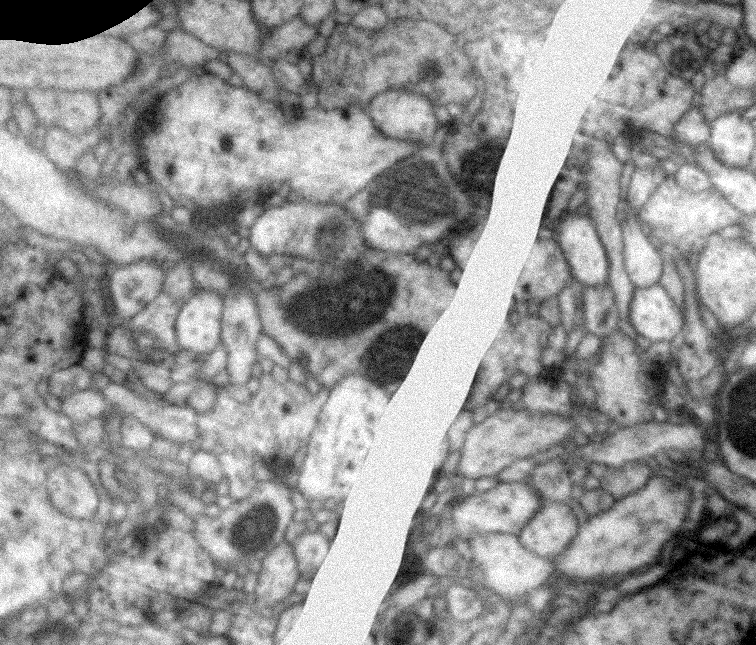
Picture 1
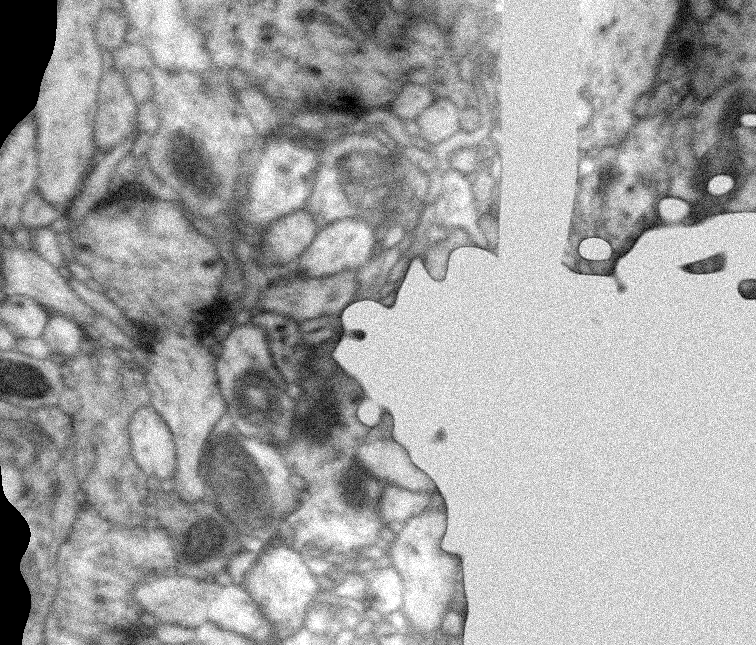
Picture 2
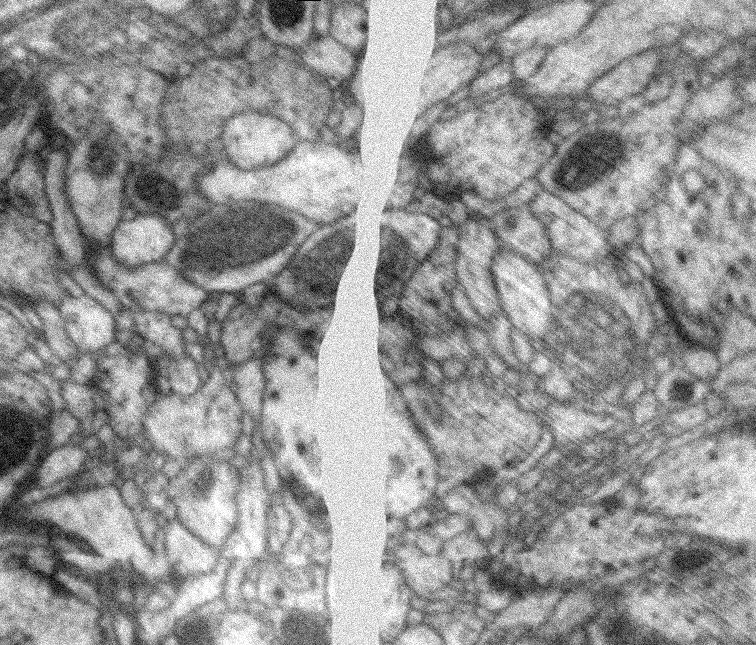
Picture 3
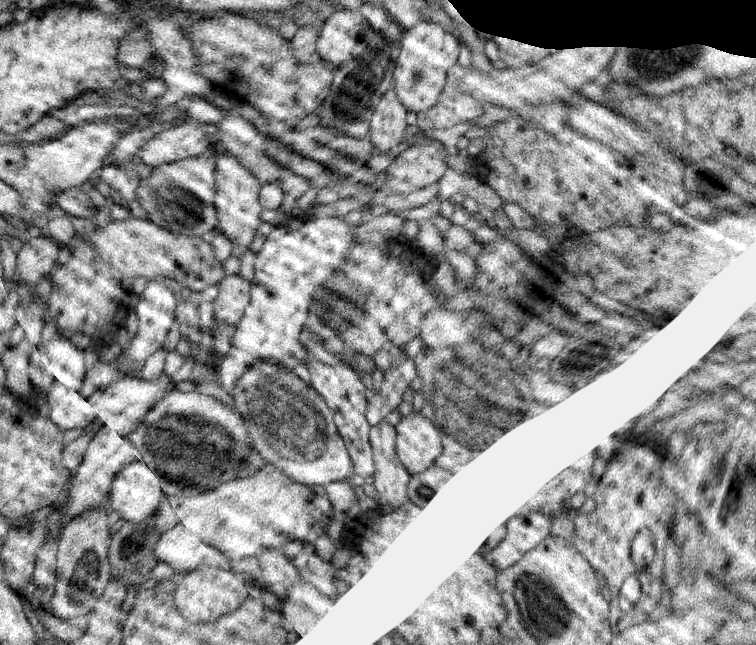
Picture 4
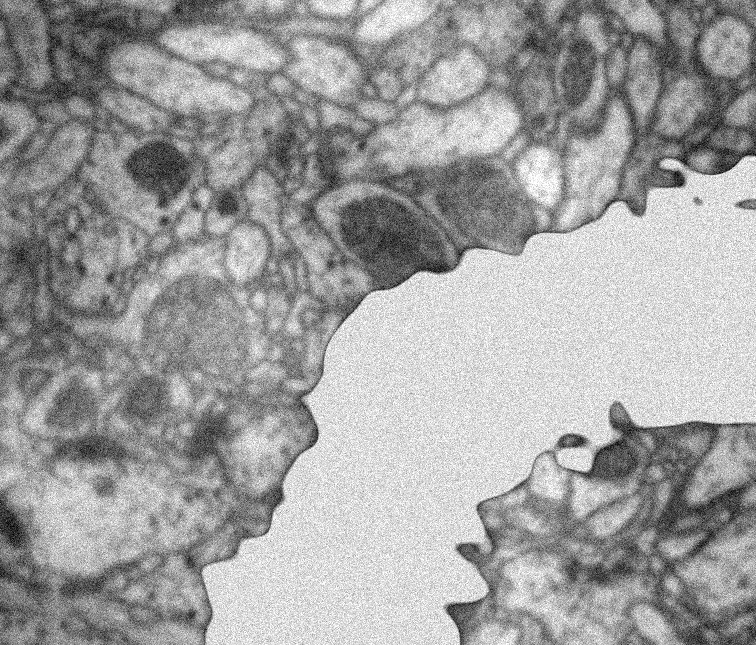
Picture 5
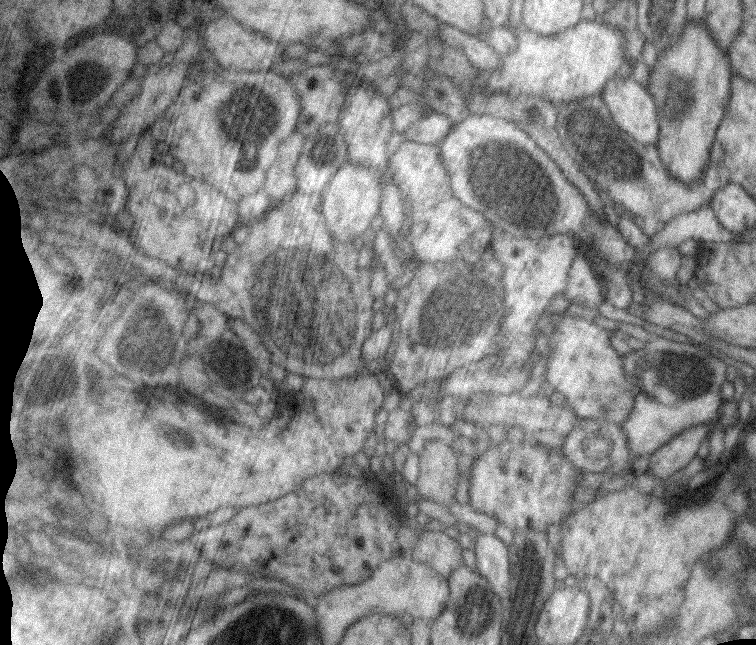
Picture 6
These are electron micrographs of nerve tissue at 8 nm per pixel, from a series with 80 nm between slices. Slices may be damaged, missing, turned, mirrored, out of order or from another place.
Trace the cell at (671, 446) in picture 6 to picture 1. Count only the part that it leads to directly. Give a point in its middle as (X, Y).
(554, 526)

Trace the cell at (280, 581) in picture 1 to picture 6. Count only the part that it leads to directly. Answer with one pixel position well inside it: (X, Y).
(440, 469)

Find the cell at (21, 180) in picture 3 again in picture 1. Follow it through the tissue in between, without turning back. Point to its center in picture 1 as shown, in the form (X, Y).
(648, 174)

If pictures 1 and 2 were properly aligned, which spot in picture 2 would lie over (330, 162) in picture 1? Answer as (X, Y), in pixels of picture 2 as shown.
(190, 380)

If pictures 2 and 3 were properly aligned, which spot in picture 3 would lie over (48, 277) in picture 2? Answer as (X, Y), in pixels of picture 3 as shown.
(459, 75)

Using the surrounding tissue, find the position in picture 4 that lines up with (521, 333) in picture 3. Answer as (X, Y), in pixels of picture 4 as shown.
(412, 407)

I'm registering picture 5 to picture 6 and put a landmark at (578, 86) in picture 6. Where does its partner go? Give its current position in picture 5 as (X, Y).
(474, 152)

